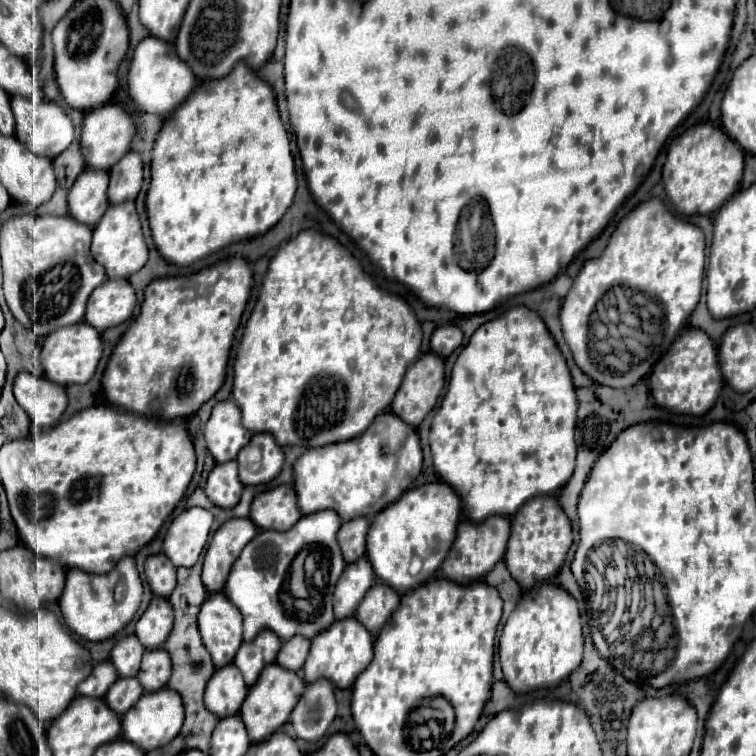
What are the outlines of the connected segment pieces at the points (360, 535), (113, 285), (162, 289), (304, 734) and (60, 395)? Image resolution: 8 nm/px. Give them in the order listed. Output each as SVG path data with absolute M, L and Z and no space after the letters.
M360 516L356 520L348 520L348 524L342 524L338 530L338 544L342 548L342 554L346 562L354 562L356 558L364 556L364 540L368 534L370 520L366 516Z
M106 280L88 298L86 322L98 332L128 320L136 306L136 292L128 280Z
M242 256L220 260L190 276L152 280L138 318L122 334L108 360L102 378L108 402L160 420L192 416L224 382L232 340L250 288L252 268Z
M316 680L316 684L306 682L304 696L300 698L300 704L296 704L296 708L292 710L292 726L296 734L304 740L316 742L324 736L334 716L334 684L328 684L328 680Z
M20 372L14 380L14 396L30 416L32 428L54 426L66 410L66 388L44 376Z

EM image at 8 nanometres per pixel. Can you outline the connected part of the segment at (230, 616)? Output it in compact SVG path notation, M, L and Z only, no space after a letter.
M224 592L208 594L198 612L198 628L216 668L230 664L242 644L242 614Z

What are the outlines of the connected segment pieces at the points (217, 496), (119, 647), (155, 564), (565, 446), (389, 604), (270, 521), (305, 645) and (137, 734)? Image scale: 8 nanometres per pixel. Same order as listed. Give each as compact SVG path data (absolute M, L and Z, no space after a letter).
M228 460L228 464L216 464L206 482L208 498L220 508L232 508L238 504L244 484L236 476L236 460Z
M130 634L116 642L116 646L112 648L110 660L116 666L120 676L136 676L142 654L144 654L144 646L140 644L136 634Z
M164 554L148 556L144 574L154 594L166 598L172 594L172 588L176 586L176 566L168 560L168 556Z
M516 306L478 326L454 362L448 390L430 428L434 468L446 484L456 488L464 514L474 522L492 514L506 516L532 496L558 492L574 472L576 408L576 390L566 360L536 312Z
M374 584L360 602L356 618L376 636L376 632L380 632L380 628L388 622L398 606L400 596L392 592L392 588L384 588L384 584Z
M282 484L260 492L250 510L250 518L256 526L264 530L290 530L302 516L296 508L296 490L290 484Z
M292 636L292 640L282 642L282 648L278 652L276 662L282 668L288 668L292 672L300 672L304 666L304 660L308 656L308 648L310 648L310 640L304 636Z
M160 688L160 692L146 692L134 708L130 708L122 718L122 736L134 742L140 750L150 752L168 744L182 728L184 722L184 704L180 704L180 696L172 692L172 688Z

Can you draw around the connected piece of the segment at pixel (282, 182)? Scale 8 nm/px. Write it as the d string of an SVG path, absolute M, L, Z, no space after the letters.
M236 64L236 68L228 76L224 76L224 80L202 80L200 86L196 90L192 90L192 96L188 96L188 100L184 100L184 104L180 104L180 108L176 108L176 112L172 112L172 116L168 120L164 120L164 124L156 136L154 150L152 150L152 182L150 182L148 196L146 196L146 208L148 208L152 240L158 248L158 252L162 254L164 260L168 260L176 266L192 264L212 252L218 252L220 248L224 248L236 240L244 240L244 238L252 238L252 236L268 232L284 216L284 212L292 204L294 194L296 194L294 158L290 152L288 132L284 130L284 124L278 114L274 90L266 80L256 76L256 72L252 68L248 68L248 64Z

